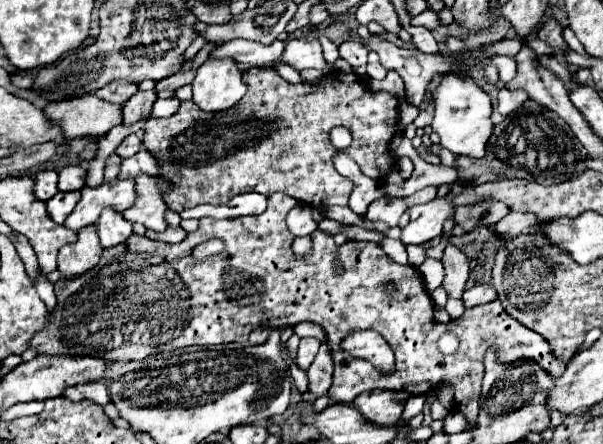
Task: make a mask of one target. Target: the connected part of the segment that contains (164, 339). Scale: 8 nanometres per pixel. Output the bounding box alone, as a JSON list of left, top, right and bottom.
[29,194,567,422]

